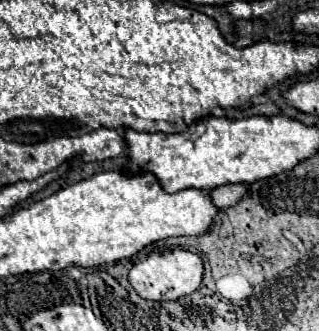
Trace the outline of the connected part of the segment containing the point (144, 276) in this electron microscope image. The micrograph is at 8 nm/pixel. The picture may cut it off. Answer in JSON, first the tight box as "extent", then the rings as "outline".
{"extent":[129,249,203,301],"outline":[[[165,249],[163,253],[151,253],[147,259],[139,261],[129,271],[129,283],[133,285],[133,289],[143,299],[151,301],[167,301],[189,295],[201,285],[201,277],[203,277],[203,261],[197,253],[191,253],[187,249]]]}

